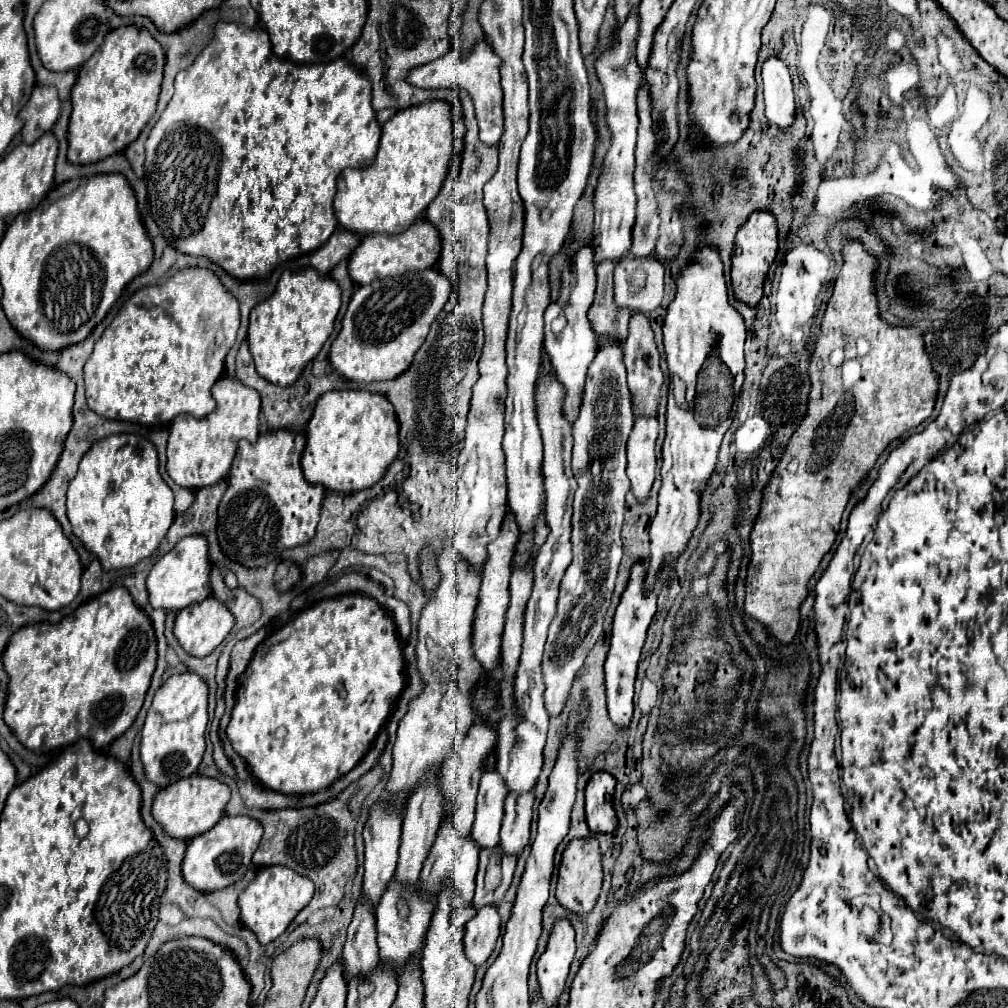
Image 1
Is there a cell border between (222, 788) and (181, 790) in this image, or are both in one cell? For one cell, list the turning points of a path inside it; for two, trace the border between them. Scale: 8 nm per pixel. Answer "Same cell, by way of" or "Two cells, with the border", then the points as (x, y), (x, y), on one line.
Same cell, by way of (201, 798)

